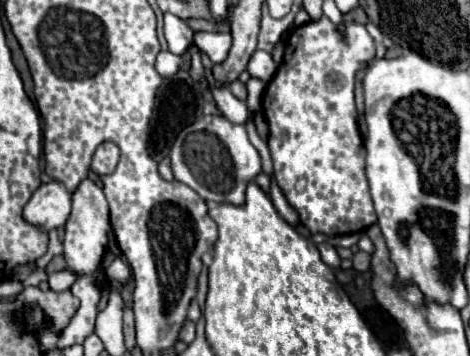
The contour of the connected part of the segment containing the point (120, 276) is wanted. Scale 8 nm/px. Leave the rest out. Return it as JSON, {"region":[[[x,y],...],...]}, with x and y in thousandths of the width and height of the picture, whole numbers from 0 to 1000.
{"region":[[[245,725],[236,736],[236,747],[228,753],[228,781],[232,787],[253,787],[253,792],[270,792],[274,787],[274,747],[257,730],[257,725]]]}

